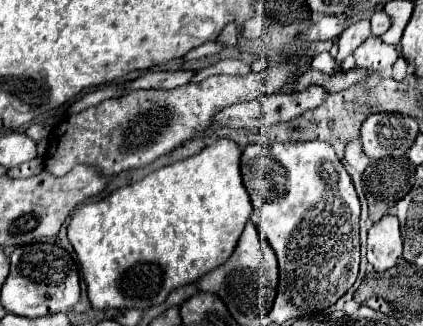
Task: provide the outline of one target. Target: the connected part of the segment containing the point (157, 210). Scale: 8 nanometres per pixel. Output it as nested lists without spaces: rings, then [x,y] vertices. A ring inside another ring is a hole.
[[[220,138],[196,156],[168,164],[142,180],[114,190],[110,196],[80,206],[68,224],[68,240],[82,266],[88,300],[98,310],[128,310],[162,304],[178,286],[202,278],[224,264],[234,252],[244,224],[252,214],[252,202],[240,178],[240,146]]]

